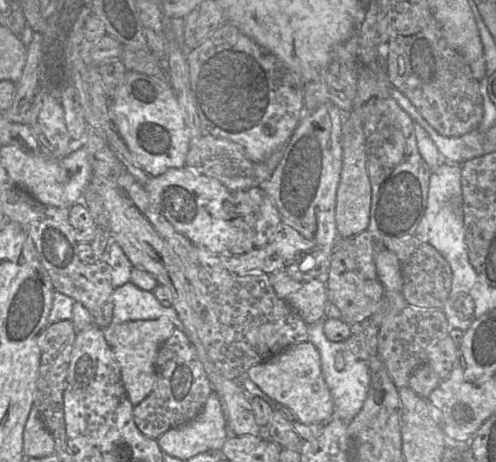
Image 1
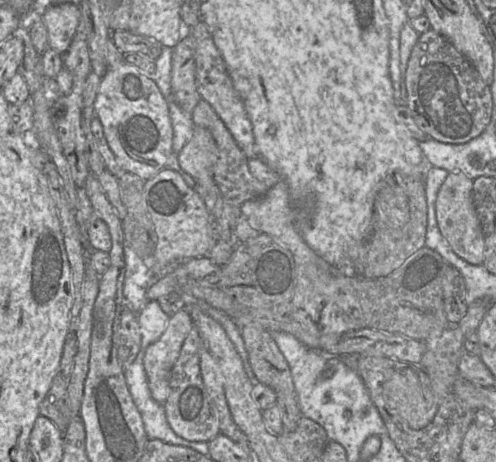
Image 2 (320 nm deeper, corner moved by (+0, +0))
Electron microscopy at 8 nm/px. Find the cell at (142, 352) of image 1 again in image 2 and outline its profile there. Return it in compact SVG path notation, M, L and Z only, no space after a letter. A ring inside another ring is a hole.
M181 309L170 317L162 336L151 343L144 355L144 370L153 399L164 404L169 395L169 380L185 338L194 326L190 313Z

